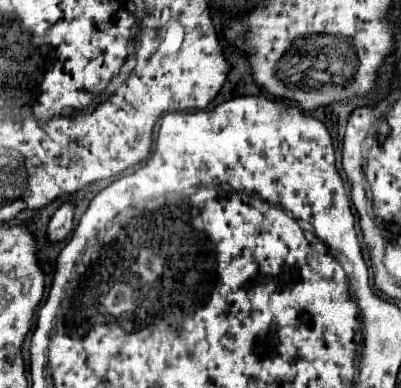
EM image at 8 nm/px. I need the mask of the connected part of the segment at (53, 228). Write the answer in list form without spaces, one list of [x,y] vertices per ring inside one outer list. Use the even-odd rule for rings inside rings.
[[[64,202],[56,214],[52,216],[50,224],[48,224],[48,240],[58,244],[62,242],[68,232],[72,230],[72,216],[74,216],[74,204],[72,202]]]

